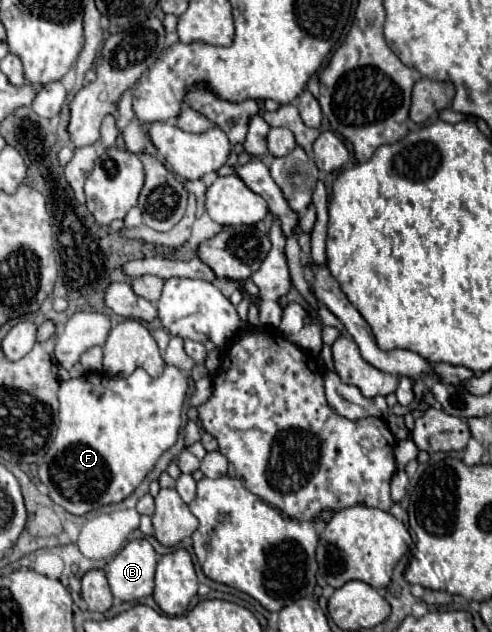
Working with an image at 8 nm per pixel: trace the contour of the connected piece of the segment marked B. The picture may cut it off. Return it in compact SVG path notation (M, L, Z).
M147 539L129 541L115 559L107 563L107 579L113 597L135 601L153 593L157 553Z

